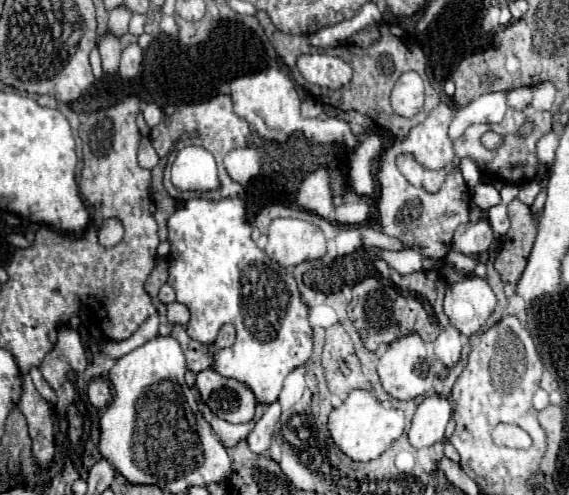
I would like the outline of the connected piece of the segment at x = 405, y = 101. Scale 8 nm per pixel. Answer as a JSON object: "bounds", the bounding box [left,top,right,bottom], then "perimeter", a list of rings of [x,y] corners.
{"bounds":[391,71,423,117],"perimeter":[[[415,71],[403,73],[393,91],[391,91],[391,107],[397,115],[415,117],[423,109],[423,79]]]}

